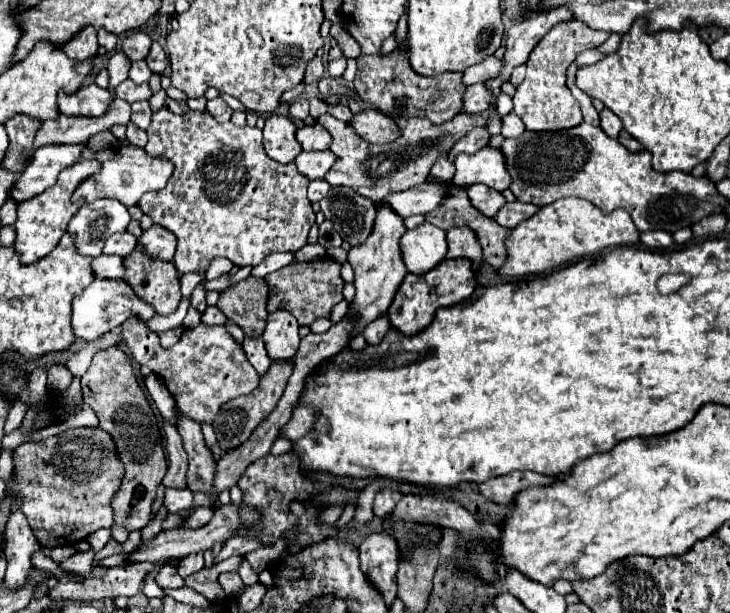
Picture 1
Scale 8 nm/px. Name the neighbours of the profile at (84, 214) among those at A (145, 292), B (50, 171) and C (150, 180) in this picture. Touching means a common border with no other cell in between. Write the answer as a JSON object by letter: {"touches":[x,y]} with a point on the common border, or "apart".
{"A":"apart","B":"apart","C":{"touches":[107,198]}}

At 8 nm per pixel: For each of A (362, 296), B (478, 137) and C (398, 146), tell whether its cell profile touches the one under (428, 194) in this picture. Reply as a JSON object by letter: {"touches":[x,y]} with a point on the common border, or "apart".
{"A":{"touches":[391,210]},"B":"apart","C":{"touches":[399,191]}}

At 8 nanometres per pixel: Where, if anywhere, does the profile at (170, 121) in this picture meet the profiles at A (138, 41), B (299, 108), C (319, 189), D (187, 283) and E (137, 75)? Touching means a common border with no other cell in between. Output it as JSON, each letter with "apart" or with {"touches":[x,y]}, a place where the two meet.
{"A":"apart","B":"apart","C":{"touches":[306,194]},"D":{"touches":[193,271]},"E":"apart"}

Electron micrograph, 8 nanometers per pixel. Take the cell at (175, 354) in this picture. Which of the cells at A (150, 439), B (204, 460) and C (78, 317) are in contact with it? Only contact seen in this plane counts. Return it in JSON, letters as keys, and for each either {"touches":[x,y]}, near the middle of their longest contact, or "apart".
{"A":{"touches":[127,351]},"B":{"touches":[189,417]},"C":{"touches":[135,317]}}

